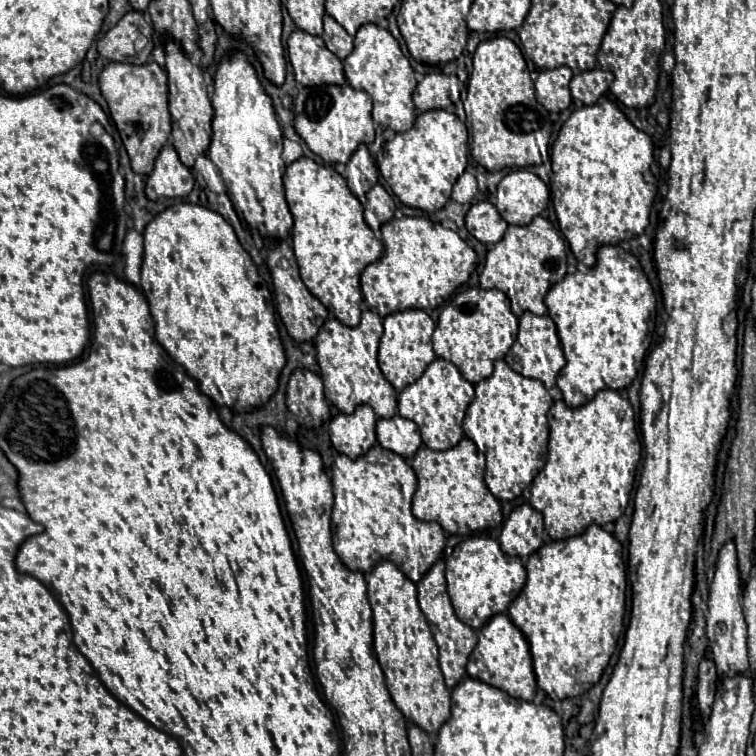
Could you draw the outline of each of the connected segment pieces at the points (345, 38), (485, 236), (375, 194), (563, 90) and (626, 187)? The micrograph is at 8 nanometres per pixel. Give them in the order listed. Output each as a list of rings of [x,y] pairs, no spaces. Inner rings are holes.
[[[324,15],[324,35],[322,35],[326,47],[338,57],[338,59],[346,59],[354,45],[352,45],[352,37],[346,33],[346,29],[336,23],[330,15]]]
[[[478,201],[466,215],[466,229],[484,245],[498,243],[506,233],[508,223],[500,217],[490,201]]]
[[[376,183],[368,193],[366,193],[366,207],[364,207],[364,219],[372,227],[372,231],[378,235],[380,227],[394,217],[394,199],[388,195],[388,191]]]
[[[556,67],[542,71],[536,79],[536,101],[544,105],[548,111],[562,111],[572,103],[568,83],[572,79],[572,71],[568,67]]]
[[[600,97],[598,103],[576,109],[562,125],[558,139],[552,145],[550,159],[550,191],[554,211],[558,215],[558,227],[570,243],[570,249],[578,261],[592,267],[596,263],[596,249],[600,245],[616,245],[622,239],[628,241],[648,227],[648,217],[656,197],[656,185],[660,175],[654,161],[654,147],[650,137],[636,129],[612,99]]]

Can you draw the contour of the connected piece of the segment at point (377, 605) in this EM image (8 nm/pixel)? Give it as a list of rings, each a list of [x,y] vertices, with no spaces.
[[[386,559],[374,565],[370,575],[366,575],[366,583],[368,583],[368,601],[374,613],[374,651],[386,675],[388,691],[396,707],[404,713],[404,717],[410,723],[422,727],[426,733],[436,733],[450,719],[450,689],[444,685],[444,677],[438,665],[438,645],[426,623],[424,613],[418,607],[416,585],[392,561]]]

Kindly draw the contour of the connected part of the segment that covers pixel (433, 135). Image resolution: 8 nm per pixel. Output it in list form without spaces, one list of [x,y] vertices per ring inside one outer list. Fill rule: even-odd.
[[[444,109],[424,111],[418,113],[410,131],[396,133],[392,141],[384,143],[376,163],[386,183],[404,205],[434,213],[446,205],[452,185],[466,169],[468,139],[466,125],[454,113]]]

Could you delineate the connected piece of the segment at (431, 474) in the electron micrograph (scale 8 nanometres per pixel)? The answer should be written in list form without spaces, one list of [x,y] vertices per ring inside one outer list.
[[[468,437],[446,451],[420,447],[412,459],[412,469],[418,477],[412,513],[420,521],[436,521],[444,531],[464,537],[468,537],[468,533],[494,529],[502,523],[500,503],[484,483],[484,455]]]

